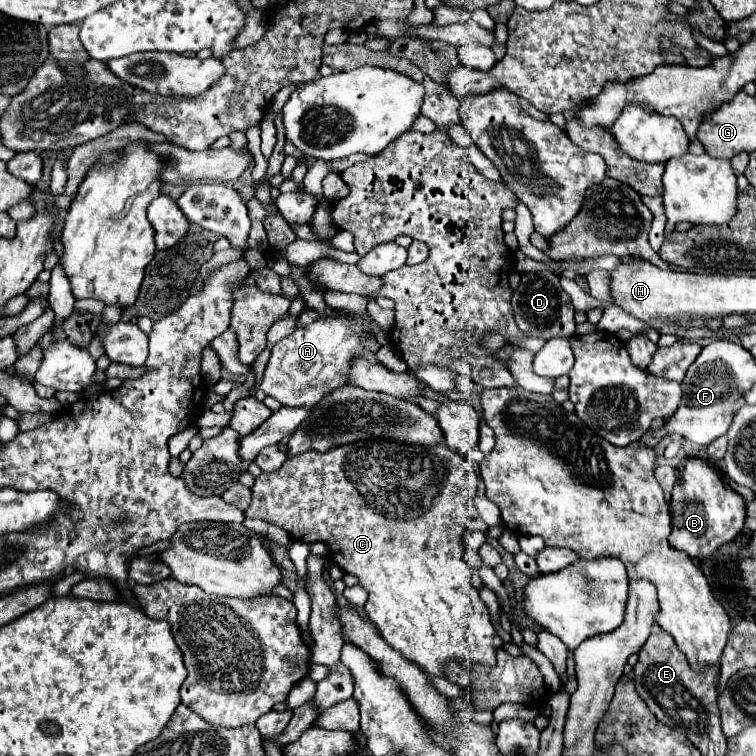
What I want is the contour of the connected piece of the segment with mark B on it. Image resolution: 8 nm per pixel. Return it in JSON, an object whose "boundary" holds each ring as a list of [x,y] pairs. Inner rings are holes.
{"boundary":[[[689,458],[681,468],[679,482],[673,488],[671,498],[673,532],[669,544],[675,550],[685,552],[691,558],[703,560],[715,554],[721,546],[729,544],[745,526],[745,500],[737,494],[713,466],[703,460]]]}

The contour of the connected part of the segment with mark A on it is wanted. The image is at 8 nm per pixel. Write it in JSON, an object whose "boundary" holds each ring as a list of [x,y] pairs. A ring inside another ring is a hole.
{"boundary":[[[347,310],[337,312],[339,316],[321,316],[309,326],[297,328],[291,336],[279,340],[271,348],[263,382],[259,386],[267,396],[273,396],[289,408],[315,408],[315,404],[319,404],[327,392],[349,384],[349,374],[355,358],[361,358],[367,350],[363,340],[359,340],[359,332],[367,332],[371,340],[377,340],[377,336],[369,330],[371,318]]]}

